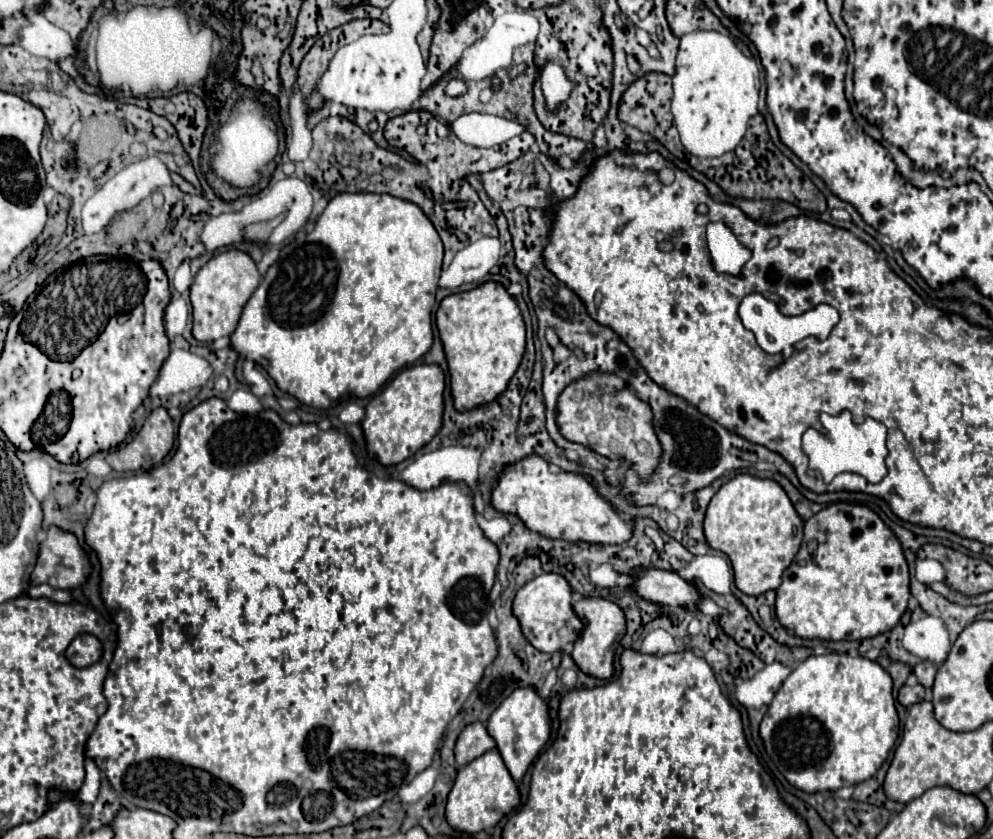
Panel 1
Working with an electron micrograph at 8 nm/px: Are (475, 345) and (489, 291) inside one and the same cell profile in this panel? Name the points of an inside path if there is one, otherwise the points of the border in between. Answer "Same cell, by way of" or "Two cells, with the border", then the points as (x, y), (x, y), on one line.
Same cell, by way of (476, 344), (471, 316)

